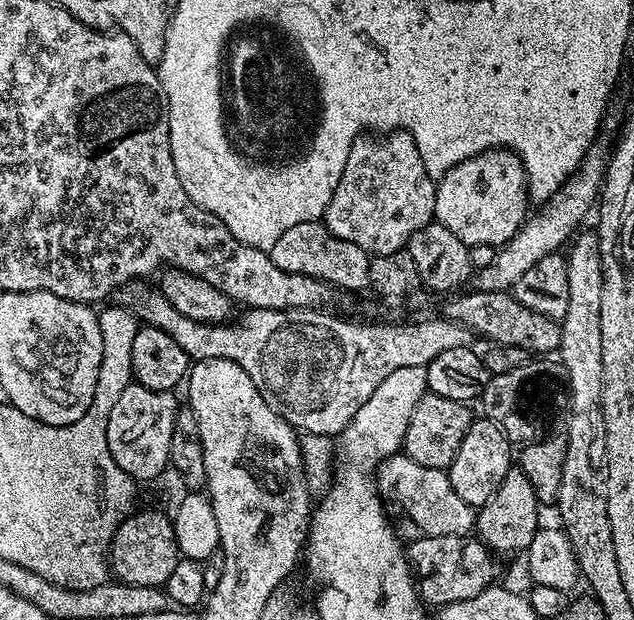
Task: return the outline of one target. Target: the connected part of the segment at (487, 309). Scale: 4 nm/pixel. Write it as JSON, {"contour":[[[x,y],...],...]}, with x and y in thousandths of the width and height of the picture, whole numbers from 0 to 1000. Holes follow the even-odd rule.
{"contour":[[[754,465],[744,474],[724,471],[707,479],[696,500],[697,511],[711,519],[727,523],[744,540],[770,545],[770,553],[784,558],[808,558],[830,565],[838,574],[869,574],[880,566],[885,555],[885,524],[877,515],[853,510],[853,503],[841,503],[841,497],[828,497],[812,482],[811,473],[798,468],[765,471]],[[719,479],[719,481],[718,481]],[[711,481],[711,482],[710,482]]]}

